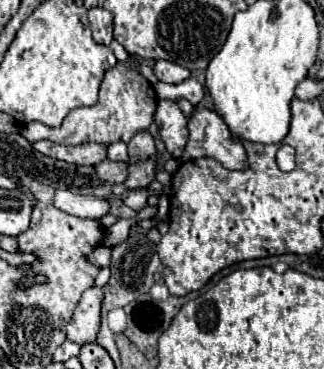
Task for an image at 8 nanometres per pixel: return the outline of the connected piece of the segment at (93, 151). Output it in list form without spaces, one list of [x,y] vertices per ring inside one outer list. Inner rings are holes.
[[[38,141],[34,143],[34,149],[40,151],[42,155],[48,157],[58,157],[60,161],[66,161],[79,166],[90,166],[100,163],[102,159],[106,159],[106,145],[100,143],[82,143],[76,147],[64,147],[52,141]]]

